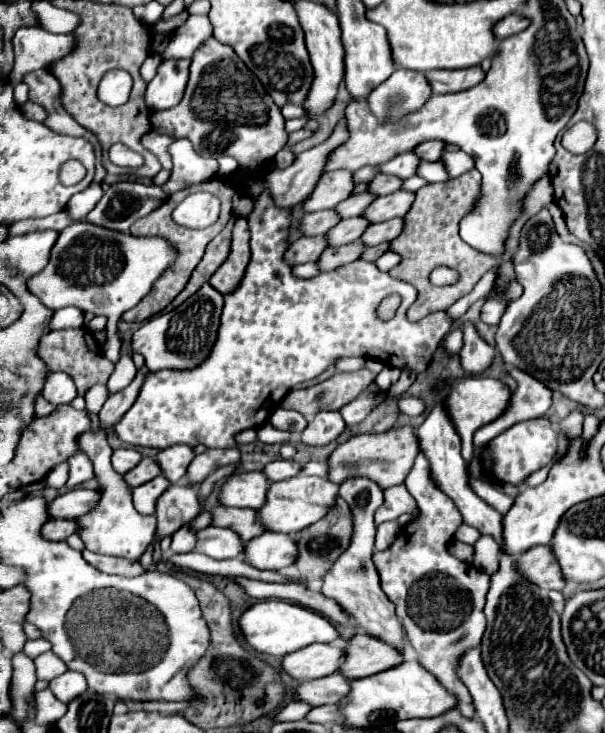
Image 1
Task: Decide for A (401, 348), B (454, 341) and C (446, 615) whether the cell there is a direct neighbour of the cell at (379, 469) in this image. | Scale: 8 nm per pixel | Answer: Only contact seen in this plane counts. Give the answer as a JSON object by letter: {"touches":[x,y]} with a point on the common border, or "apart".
{"A":"apart","B":"apart","C":{"touches":[411,467]}}

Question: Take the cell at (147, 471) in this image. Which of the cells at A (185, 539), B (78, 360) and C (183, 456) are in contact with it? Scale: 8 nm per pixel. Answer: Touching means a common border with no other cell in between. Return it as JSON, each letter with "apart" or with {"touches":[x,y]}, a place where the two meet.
{"A":"apart","B":"apart","C":{"touches":[157,465]}}

